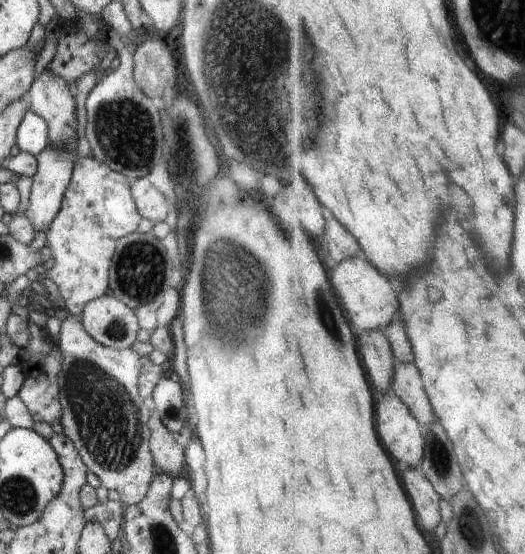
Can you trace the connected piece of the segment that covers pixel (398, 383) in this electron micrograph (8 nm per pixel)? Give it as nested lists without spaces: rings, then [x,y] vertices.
[[[397,363],[395,380],[393,381],[393,392],[398,394],[404,403],[413,411],[425,428],[434,421],[434,407],[430,403],[426,385],[422,381],[422,373],[414,363]]]

